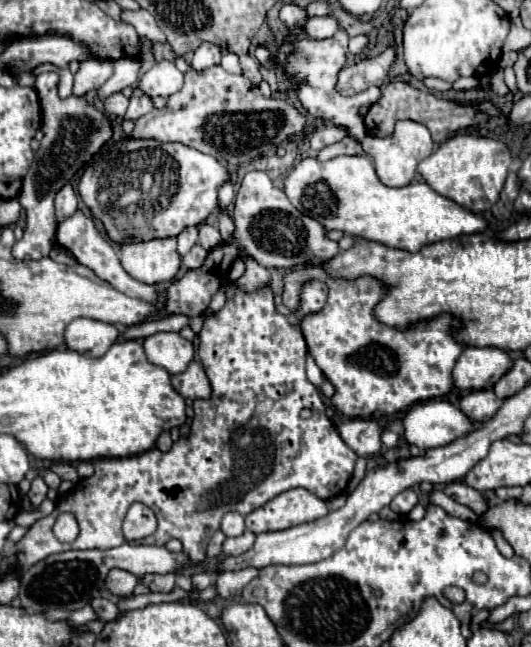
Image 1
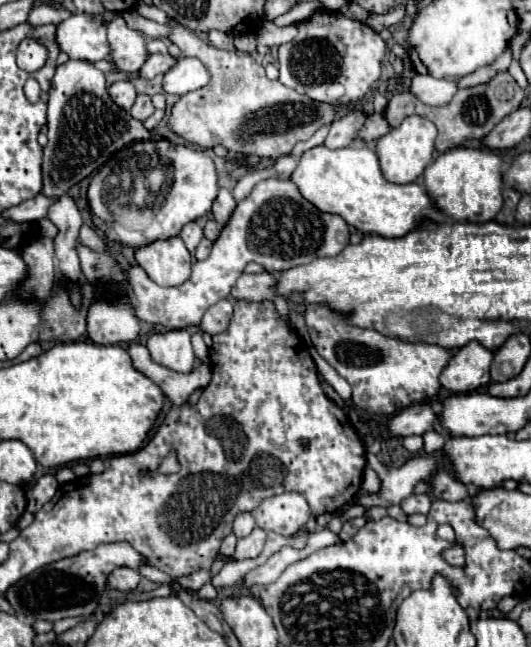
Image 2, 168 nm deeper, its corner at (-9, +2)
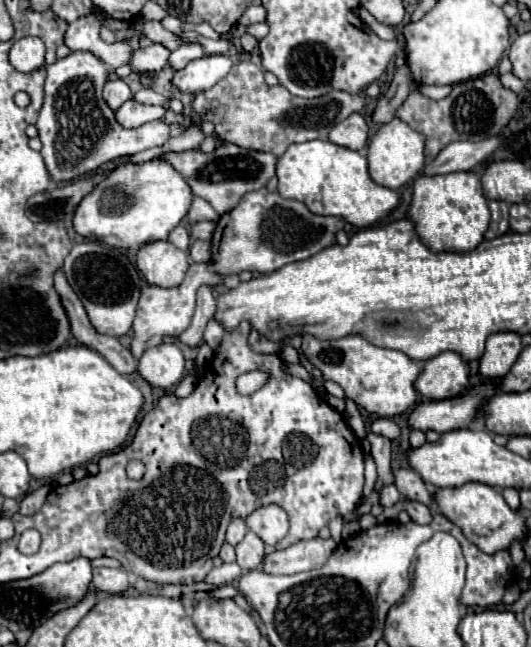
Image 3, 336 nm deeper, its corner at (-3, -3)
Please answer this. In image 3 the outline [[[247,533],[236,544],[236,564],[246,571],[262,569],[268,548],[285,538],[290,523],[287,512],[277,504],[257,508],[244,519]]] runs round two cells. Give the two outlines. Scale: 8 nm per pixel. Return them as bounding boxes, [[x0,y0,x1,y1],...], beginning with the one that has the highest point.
[[244,504,290,549],[234,530,268,572]]

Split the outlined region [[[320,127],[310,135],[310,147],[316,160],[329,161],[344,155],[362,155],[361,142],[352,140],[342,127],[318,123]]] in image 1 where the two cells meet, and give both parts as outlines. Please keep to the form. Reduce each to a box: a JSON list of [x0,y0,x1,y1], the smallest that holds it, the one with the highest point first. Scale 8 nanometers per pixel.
[[310,123,347,153],[313,136,364,161]]

